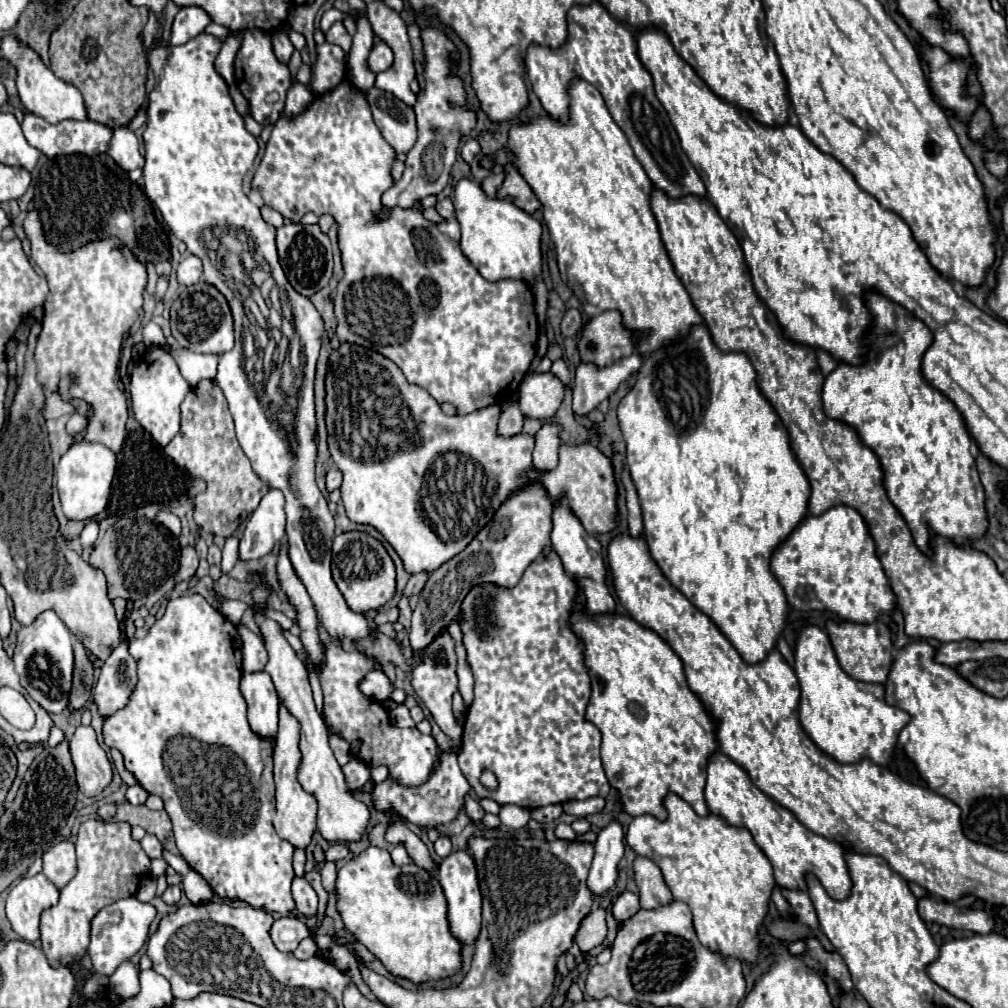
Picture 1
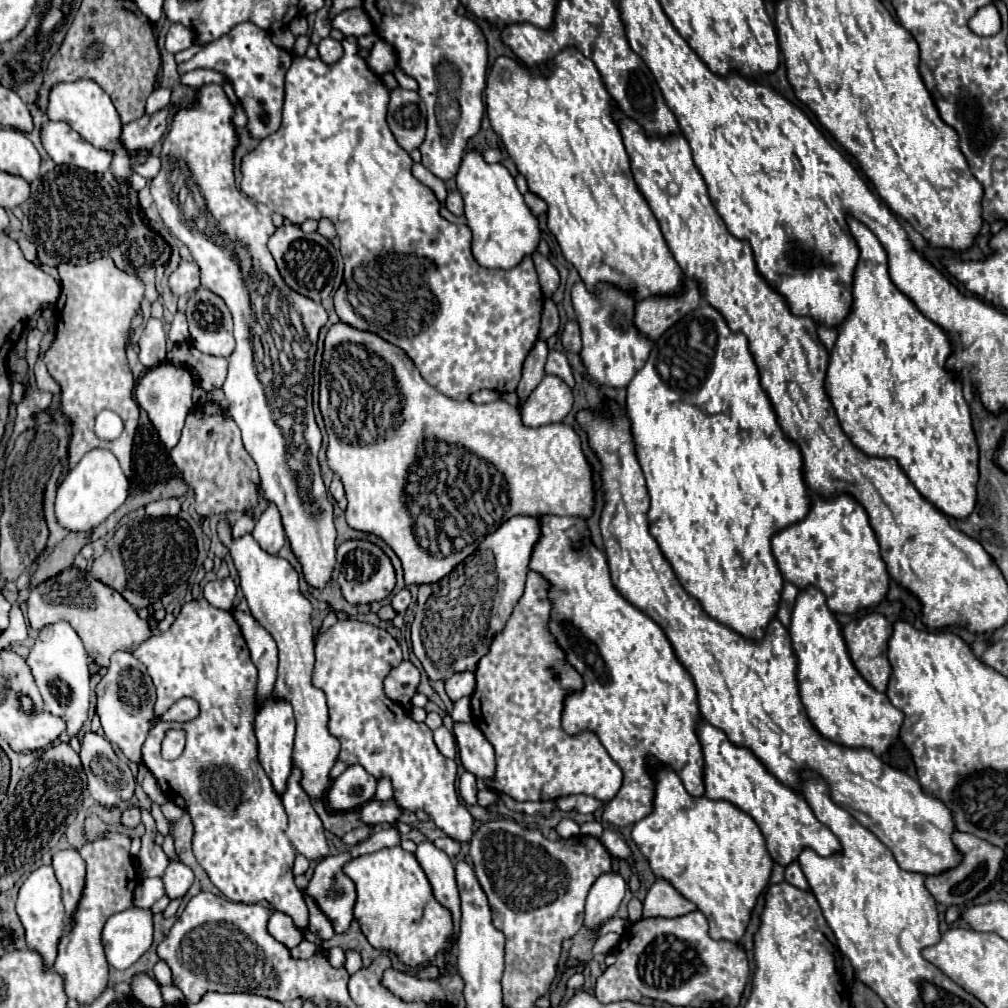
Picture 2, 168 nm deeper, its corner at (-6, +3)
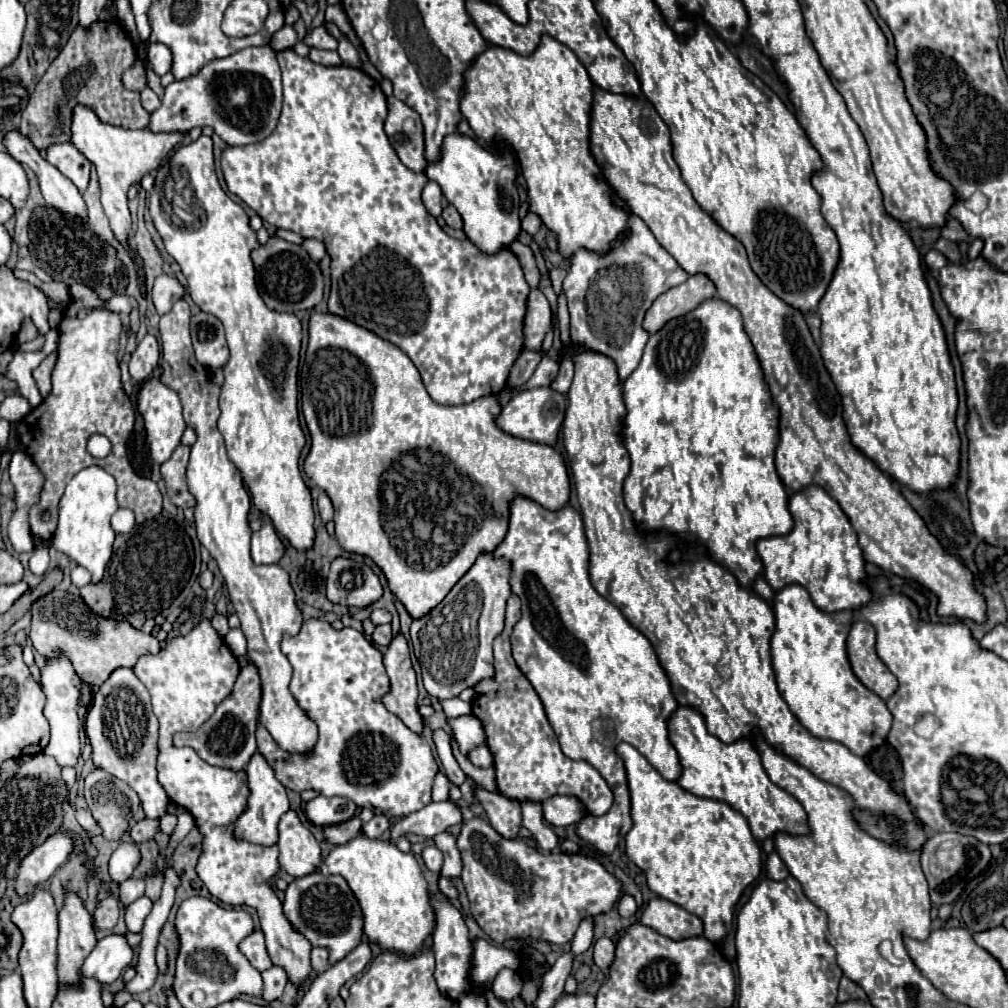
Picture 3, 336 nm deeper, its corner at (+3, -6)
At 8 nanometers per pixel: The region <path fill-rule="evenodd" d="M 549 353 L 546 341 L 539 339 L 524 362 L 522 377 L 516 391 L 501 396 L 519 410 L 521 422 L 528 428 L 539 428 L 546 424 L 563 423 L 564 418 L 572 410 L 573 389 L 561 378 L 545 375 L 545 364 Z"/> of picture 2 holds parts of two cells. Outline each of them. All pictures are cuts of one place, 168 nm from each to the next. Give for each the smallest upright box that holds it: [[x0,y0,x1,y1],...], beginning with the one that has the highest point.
[[515,339,549,401],[501,375,573,428]]

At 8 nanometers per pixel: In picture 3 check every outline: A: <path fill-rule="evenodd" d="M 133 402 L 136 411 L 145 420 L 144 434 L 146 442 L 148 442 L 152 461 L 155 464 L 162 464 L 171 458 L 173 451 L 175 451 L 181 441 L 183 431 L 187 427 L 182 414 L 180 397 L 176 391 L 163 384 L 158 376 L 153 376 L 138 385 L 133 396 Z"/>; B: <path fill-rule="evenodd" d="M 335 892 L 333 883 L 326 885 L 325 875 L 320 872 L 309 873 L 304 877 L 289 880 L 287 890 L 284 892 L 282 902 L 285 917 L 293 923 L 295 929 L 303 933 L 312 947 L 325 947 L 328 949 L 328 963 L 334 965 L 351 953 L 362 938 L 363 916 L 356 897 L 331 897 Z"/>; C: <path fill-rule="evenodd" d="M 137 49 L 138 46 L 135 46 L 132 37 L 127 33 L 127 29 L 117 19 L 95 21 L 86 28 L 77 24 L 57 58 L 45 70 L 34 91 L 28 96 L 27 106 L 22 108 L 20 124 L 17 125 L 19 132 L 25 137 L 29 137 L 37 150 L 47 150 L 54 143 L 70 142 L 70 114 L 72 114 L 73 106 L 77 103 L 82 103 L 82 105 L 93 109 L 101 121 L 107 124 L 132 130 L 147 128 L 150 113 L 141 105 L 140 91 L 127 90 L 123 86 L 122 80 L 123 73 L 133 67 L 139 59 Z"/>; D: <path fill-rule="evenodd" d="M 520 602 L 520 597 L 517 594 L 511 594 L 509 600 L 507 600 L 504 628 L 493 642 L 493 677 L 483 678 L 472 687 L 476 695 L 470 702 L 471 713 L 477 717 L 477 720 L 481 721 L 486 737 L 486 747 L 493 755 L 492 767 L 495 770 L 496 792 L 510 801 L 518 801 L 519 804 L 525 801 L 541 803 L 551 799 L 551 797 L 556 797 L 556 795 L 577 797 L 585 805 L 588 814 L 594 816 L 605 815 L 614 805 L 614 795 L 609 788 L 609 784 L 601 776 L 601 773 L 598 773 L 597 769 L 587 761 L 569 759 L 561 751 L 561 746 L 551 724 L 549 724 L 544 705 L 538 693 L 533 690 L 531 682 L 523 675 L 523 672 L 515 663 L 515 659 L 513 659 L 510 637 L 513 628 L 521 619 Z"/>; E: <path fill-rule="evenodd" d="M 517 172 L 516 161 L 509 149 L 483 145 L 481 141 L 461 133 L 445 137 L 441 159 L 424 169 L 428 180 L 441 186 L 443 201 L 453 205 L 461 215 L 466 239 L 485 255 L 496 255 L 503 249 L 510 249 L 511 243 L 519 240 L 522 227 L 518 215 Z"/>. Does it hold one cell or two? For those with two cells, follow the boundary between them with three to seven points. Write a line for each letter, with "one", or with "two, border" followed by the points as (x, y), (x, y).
A: one
B: one
C: one
D: one
E: one

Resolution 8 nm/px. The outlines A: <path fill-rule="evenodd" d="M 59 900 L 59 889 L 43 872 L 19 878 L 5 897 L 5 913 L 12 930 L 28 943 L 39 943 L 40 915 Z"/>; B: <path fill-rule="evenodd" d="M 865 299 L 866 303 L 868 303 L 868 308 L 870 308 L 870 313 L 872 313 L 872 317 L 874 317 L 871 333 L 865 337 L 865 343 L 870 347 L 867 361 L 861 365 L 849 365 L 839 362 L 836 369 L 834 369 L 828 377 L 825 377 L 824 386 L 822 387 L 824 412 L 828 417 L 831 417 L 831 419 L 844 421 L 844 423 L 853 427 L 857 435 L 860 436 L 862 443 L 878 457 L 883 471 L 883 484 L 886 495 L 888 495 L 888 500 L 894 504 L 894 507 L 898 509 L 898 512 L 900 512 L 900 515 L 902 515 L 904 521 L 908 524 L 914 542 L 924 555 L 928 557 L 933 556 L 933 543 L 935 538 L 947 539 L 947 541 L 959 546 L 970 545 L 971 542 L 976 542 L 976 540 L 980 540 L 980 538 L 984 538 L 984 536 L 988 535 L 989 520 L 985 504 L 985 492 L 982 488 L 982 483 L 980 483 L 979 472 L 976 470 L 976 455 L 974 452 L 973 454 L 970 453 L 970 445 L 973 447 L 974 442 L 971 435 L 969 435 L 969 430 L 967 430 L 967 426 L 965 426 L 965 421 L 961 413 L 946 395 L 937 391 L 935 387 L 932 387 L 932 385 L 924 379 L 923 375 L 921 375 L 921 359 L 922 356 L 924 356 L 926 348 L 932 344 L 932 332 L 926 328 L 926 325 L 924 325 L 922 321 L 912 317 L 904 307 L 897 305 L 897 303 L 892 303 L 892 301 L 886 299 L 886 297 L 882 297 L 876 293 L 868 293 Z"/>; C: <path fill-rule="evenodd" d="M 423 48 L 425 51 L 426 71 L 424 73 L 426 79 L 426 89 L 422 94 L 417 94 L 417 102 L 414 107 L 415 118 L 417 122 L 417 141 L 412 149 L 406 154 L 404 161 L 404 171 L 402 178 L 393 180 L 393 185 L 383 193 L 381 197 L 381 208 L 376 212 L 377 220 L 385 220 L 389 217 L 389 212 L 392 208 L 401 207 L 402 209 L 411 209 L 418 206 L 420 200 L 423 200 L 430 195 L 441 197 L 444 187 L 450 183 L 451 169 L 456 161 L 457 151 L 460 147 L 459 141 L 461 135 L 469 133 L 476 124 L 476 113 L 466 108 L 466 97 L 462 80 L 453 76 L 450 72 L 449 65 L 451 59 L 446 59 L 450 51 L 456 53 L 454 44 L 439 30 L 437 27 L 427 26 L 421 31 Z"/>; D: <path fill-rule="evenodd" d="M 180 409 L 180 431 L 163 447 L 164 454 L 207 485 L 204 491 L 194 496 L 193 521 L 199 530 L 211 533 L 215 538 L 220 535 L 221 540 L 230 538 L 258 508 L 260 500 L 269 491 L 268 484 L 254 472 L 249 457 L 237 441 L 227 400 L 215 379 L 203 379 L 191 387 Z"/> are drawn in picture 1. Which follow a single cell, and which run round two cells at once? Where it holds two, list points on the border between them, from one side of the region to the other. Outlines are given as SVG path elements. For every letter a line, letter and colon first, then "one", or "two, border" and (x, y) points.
A: one
B: one
C: one
D: one

